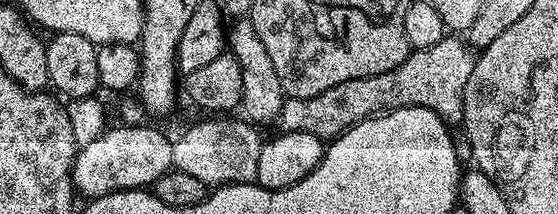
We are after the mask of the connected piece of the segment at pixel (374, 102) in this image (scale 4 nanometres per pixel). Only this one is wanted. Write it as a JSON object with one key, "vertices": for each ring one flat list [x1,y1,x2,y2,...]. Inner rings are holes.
{"vertices":[[447,34,440,42,436,42,436,46,411,51,406,61,396,66,396,70,388,70,384,74,376,74,363,80,340,82,340,86,332,86,332,90,324,90,324,94,316,94,312,98,292,96,283,99,282,109,276,121,277,127,280,126,282,132,316,134,322,141,329,142,369,116,390,112,394,108,427,108,436,113,441,120,446,121,447,125,457,125,464,110,464,86,468,86,468,77,472,75,475,59,475,53,465,39]]}

